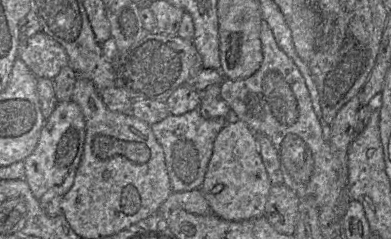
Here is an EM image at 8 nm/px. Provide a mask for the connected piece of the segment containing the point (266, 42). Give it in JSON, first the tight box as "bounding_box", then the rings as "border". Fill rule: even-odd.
{"bounding_box":[220,19,344,209],"border":[[[264,19],[260,40],[263,54],[260,68],[246,79],[224,79],[220,98],[254,134],[262,134],[271,140],[278,154],[283,184],[299,199],[314,199],[319,209],[323,206],[338,207],[344,190],[340,187],[339,163],[330,143],[323,138],[305,80],[295,63],[279,48]]]}

